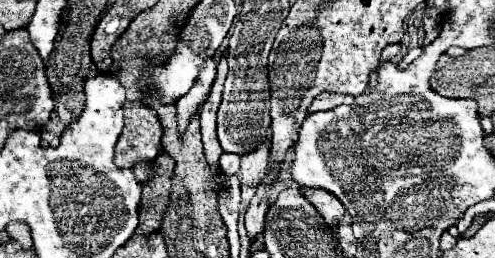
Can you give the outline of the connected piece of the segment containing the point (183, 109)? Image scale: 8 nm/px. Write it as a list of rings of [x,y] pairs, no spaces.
[[[213,57],[205,59],[203,61],[203,67],[199,69],[199,75],[191,87],[191,91],[187,95],[183,95],[181,99],[177,99],[175,103],[175,109],[177,109],[177,125],[179,125],[179,131],[185,131],[191,117],[199,111],[199,107],[205,103],[205,97],[209,95],[209,89],[215,81],[215,75],[217,75],[217,61]]]

